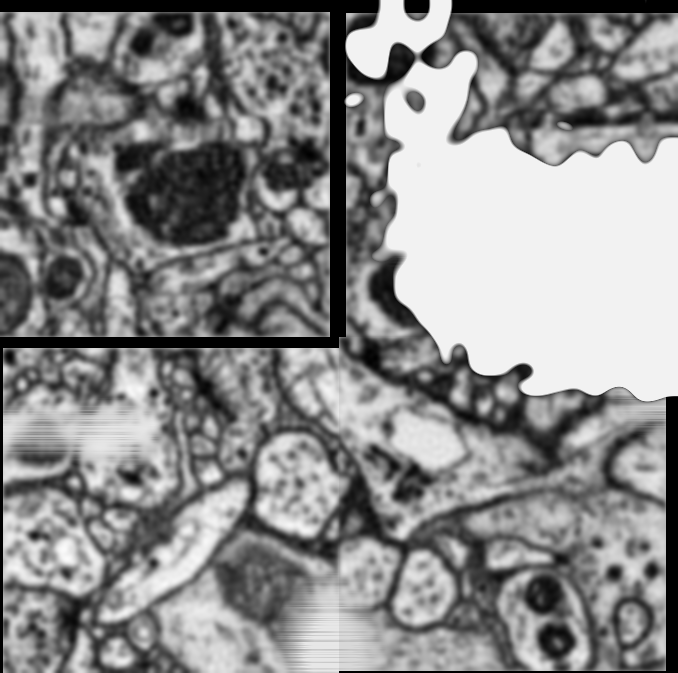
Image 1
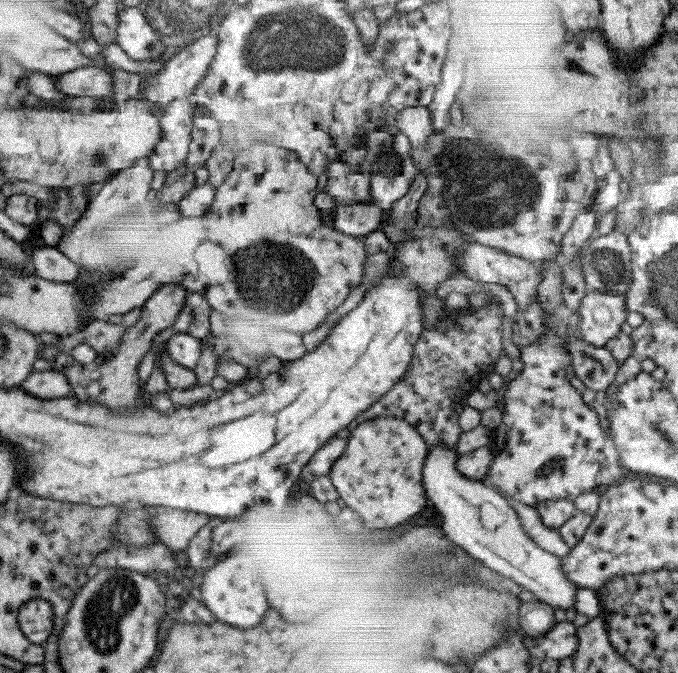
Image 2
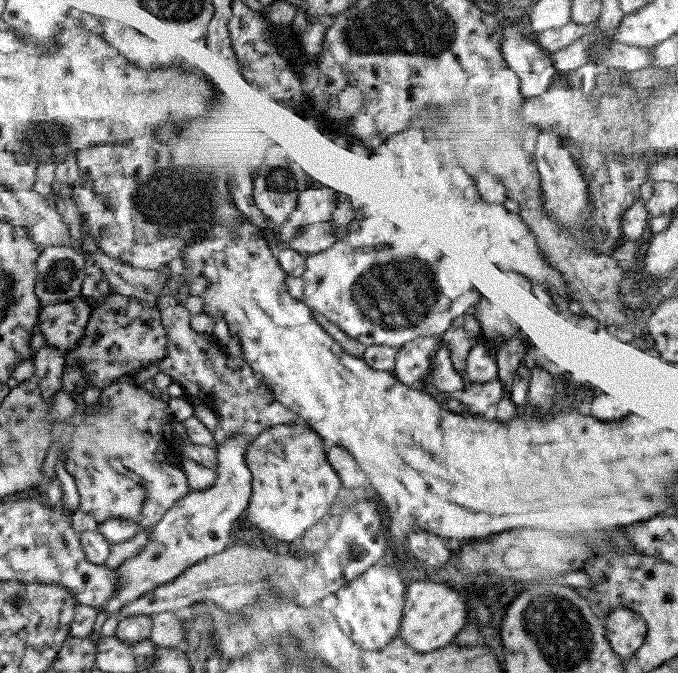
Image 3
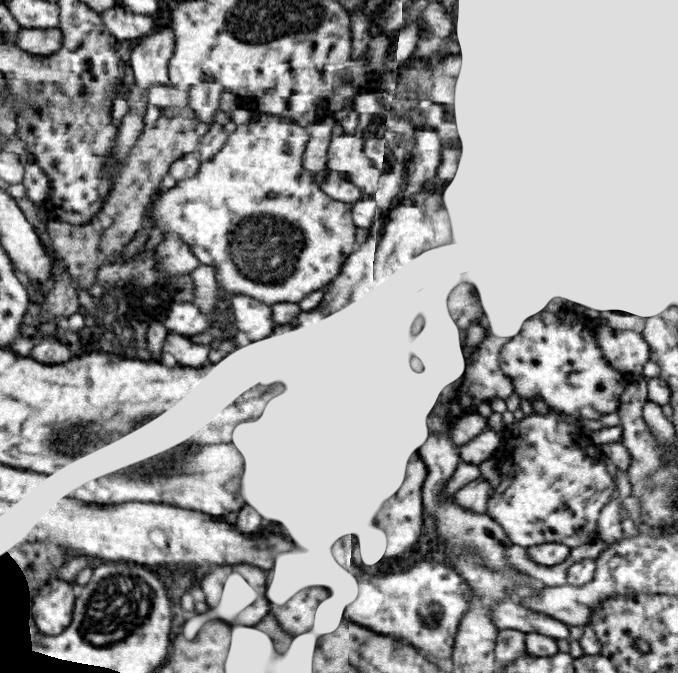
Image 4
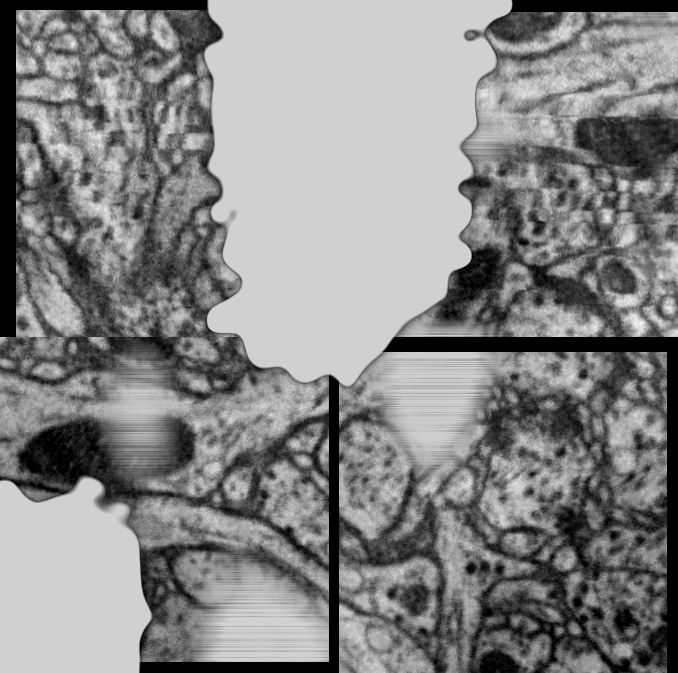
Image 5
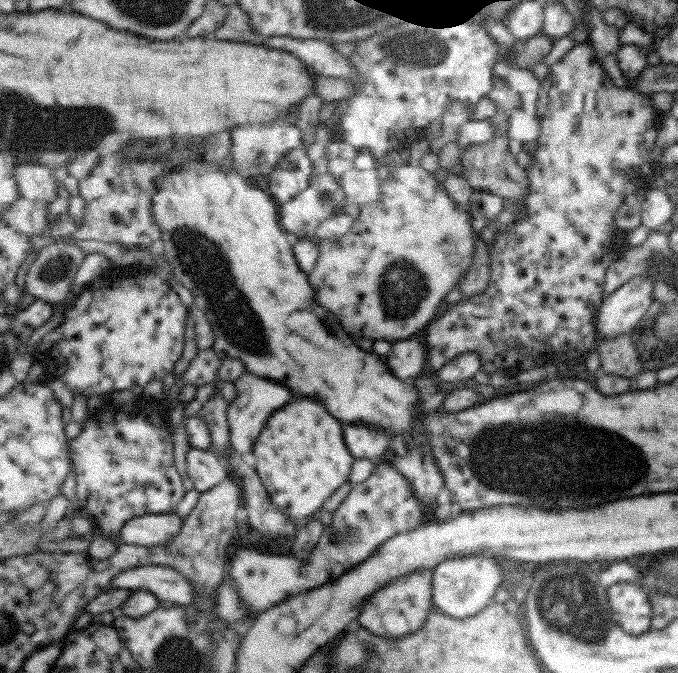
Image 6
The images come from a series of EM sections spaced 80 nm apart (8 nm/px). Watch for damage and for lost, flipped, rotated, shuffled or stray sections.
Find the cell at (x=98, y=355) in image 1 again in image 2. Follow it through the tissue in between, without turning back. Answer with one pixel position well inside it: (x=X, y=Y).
(x=600, y=315)

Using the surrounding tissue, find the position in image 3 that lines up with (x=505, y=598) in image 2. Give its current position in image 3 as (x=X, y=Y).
(x=165, y=610)

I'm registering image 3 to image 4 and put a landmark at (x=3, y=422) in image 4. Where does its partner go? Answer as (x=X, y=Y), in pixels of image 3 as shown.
(x=655, y=473)

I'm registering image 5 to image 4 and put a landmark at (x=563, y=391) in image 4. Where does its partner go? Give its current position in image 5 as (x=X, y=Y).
(x=545, y=373)

